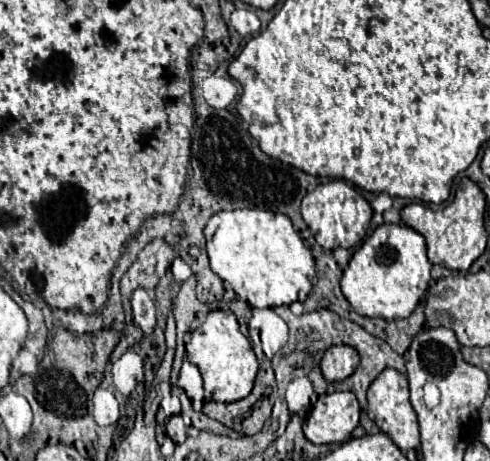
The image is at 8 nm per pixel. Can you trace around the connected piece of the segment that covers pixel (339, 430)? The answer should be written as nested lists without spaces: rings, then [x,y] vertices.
[[[352,391],[324,393],[304,423],[304,435],[314,445],[344,443],[360,420],[360,406]]]

